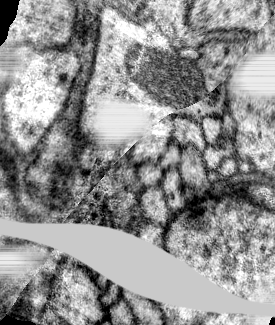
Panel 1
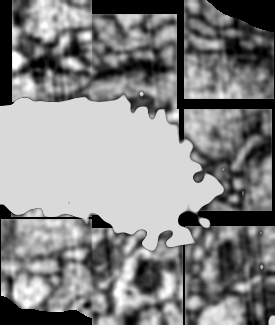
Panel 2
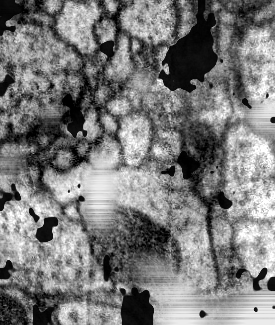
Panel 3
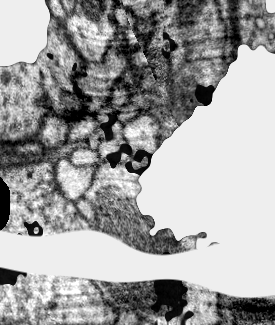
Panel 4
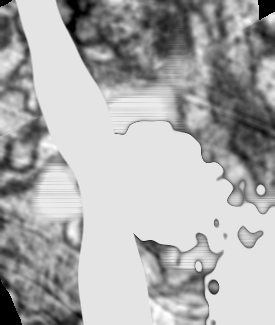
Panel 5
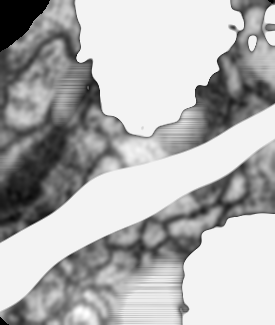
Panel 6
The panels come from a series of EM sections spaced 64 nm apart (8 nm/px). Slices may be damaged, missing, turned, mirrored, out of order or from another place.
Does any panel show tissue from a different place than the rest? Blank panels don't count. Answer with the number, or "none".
2

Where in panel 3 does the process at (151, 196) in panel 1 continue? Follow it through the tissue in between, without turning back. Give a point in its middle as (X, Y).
(121, 67)

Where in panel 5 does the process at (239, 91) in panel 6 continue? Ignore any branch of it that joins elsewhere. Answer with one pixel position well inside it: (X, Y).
(175, 279)

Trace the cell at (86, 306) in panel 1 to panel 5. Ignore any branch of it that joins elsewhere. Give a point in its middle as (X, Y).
(107, 14)

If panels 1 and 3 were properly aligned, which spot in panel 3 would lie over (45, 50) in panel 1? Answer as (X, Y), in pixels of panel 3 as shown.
(258, 219)

